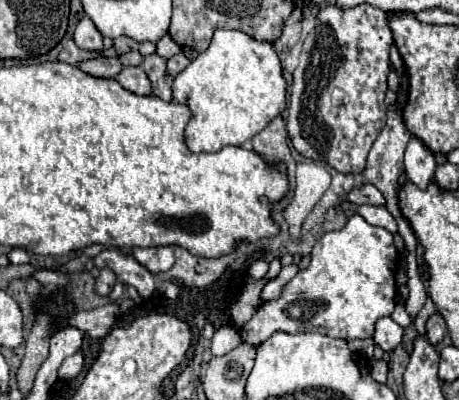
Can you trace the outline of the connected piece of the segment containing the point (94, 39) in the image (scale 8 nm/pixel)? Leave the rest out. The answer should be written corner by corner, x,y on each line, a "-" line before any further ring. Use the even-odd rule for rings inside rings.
84,17
78,23
78,27
74,31
74,43
86,51
98,51
98,53
102,51
102,35
88,17

